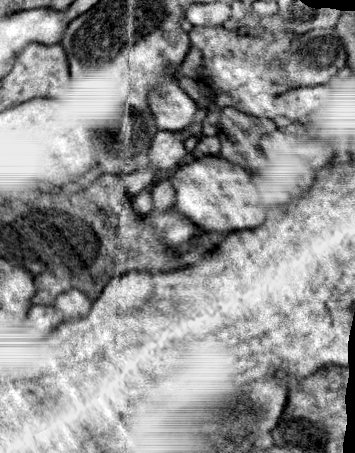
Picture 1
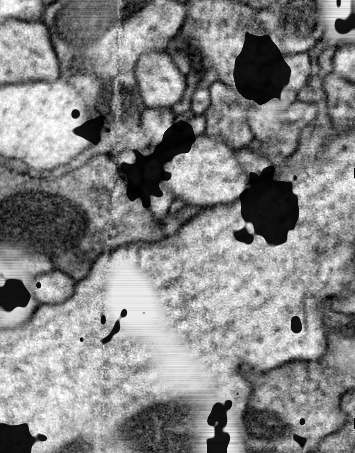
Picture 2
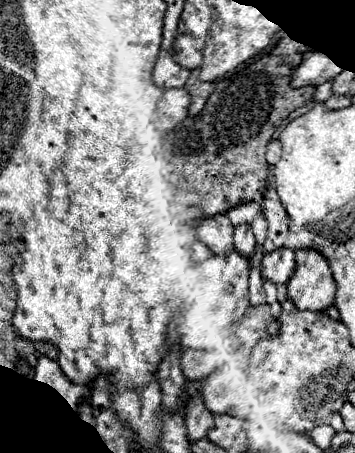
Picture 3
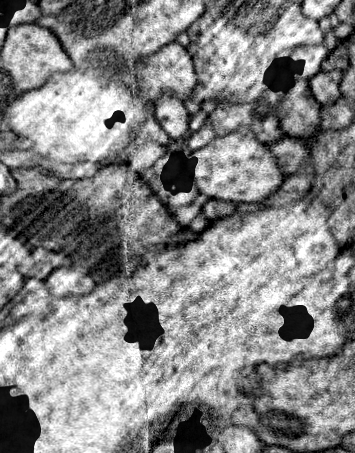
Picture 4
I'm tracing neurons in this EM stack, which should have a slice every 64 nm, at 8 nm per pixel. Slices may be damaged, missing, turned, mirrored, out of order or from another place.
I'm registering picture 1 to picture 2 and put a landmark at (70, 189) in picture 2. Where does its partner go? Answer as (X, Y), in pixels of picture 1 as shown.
(81, 208)

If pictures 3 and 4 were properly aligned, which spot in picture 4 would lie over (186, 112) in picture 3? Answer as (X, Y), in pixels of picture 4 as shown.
(72, 266)

